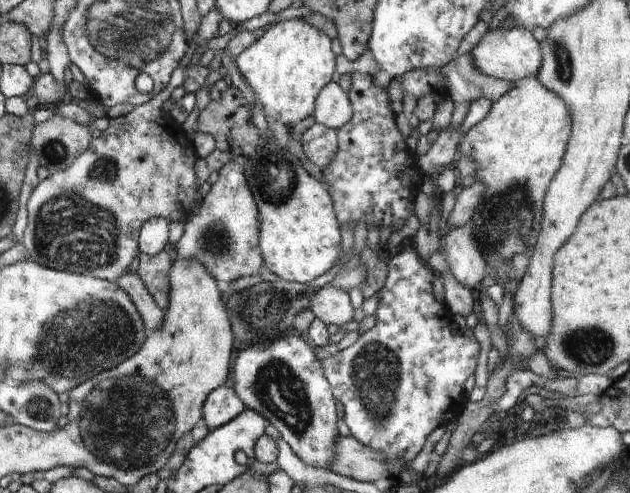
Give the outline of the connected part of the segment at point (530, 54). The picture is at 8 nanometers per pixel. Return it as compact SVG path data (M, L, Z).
M511 27L511 29L488 30L483 35L478 45L470 52L475 61L475 67L483 73L507 82L521 82L523 79L536 77L542 70L543 53L542 45L535 40L532 32L525 27Z

